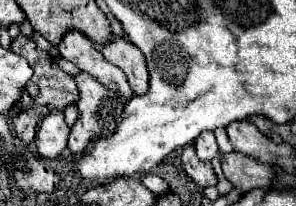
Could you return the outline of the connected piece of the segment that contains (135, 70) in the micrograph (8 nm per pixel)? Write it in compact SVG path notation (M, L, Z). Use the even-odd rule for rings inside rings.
M124 35L122 37L112 37L110 43L100 47L100 53L114 63L116 67L120 67L126 77L128 83L132 87L132 91L136 95L142 95L148 91L148 69L146 69L146 59L144 55L136 49L136 45L132 45Z

